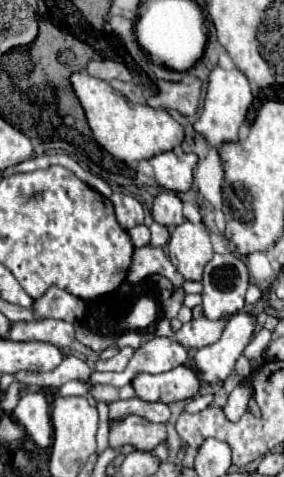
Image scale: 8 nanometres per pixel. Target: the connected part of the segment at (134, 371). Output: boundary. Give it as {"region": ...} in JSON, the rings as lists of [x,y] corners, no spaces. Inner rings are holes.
{"region":[[[153,338],[135,350],[123,372],[93,372],[91,384],[111,384],[121,388],[129,384],[137,374],[161,374],[187,362],[187,350],[171,338]]]}

